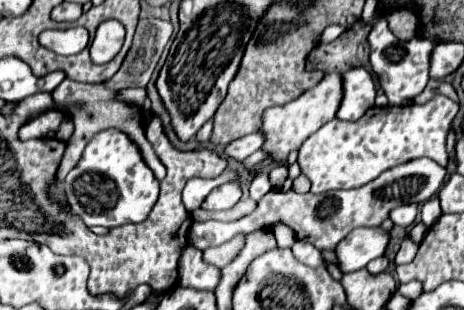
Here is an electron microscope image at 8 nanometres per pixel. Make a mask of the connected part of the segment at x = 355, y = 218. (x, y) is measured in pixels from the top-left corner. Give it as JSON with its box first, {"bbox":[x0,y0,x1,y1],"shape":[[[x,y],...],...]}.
{"bbox":[188,158,446,250],"shape":[[[418,158],[418,160],[404,162],[396,168],[390,168],[384,174],[380,174],[376,180],[352,190],[332,190],[324,194],[312,194],[312,192],[296,194],[292,190],[290,192],[270,190],[258,202],[258,208],[252,214],[236,222],[216,222],[216,220],[194,222],[188,230],[188,240],[196,248],[206,250],[210,246],[228,242],[238,232],[254,232],[254,230],[272,228],[274,224],[284,222],[296,232],[298,240],[306,238],[318,250],[334,250],[336,244],[342,238],[346,238],[346,234],[350,234],[350,230],[360,226],[380,226],[390,216],[390,210],[402,204],[418,204],[432,198],[442,186],[444,176],[446,176],[446,168],[442,168],[430,158]]]}

